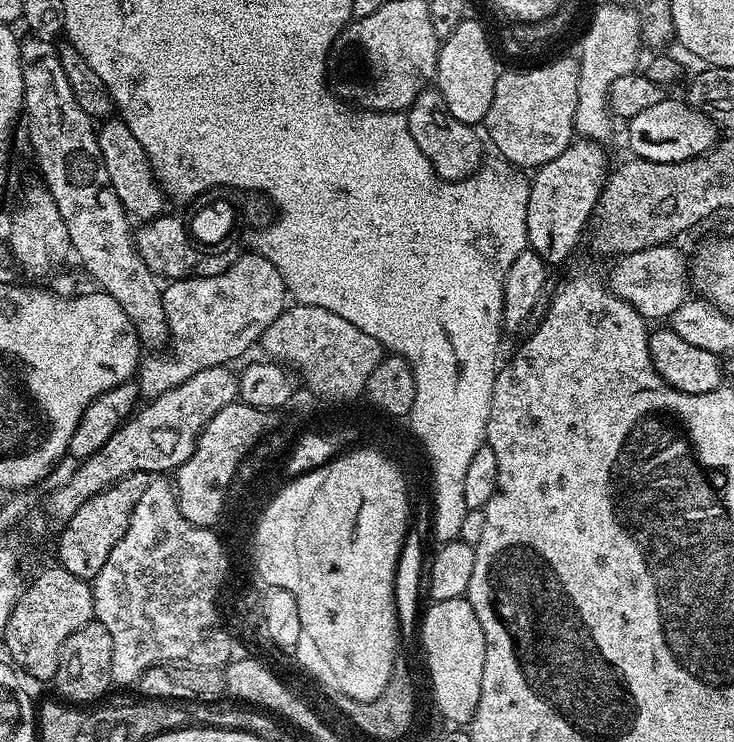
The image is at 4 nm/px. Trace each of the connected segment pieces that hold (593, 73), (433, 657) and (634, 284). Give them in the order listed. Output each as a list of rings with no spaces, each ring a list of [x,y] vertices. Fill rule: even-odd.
[[[604,4],[592,16],[584,41],[580,44],[578,59],[578,106],[574,110],[575,135],[585,140],[605,142],[612,136],[612,107],[608,104],[608,91],[622,74],[637,71],[640,60],[640,23],[631,8],[620,4]]]
[[[464,596],[438,600],[423,609],[418,624],[418,637],[424,643],[423,659],[432,666],[435,681],[431,686],[452,686],[452,680],[470,680],[470,714],[482,694],[482,666],[486,666],[486,638],[482,634],[482,622],[474,614],[474,606]]]
[[[659,244],[615,261],[610,287],[614,295],[630,302],[646,322],[664,322],[684,301],[690,298],[690,266],[688,260],[672,244]]]

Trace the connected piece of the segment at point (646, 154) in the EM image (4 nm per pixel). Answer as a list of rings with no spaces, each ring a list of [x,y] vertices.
[[[665,98],[639,114],[634,114],[626,122],[628,148],[632,151],[629,153],[635,159],[650,162],[686,162],[715,148],[718,143],[716,124],[699,107],[689,104]]]

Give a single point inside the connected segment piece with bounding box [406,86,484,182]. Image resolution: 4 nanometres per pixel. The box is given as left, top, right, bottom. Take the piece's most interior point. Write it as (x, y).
(453, 148)

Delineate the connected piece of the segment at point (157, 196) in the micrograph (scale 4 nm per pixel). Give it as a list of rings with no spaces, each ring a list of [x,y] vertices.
[[[109,118],[99,125],[96,137],[98,138],[98,150],[102,150],[102,162],[106,162],[106,174],[110,174],[110,186],[114,186],[114,194],[118,194],[129,217],[136,219],[137,216],[137,221],[147,222],[165,215],[166,193],[161,188],[159,180],[156,179],[155,172],[152,171],[152,164],[148,161],[146,150],[142,150],[142,142],[138,142],[138,138],[134,138],[130,126],[126,126],[124,121],[119,118]]]

